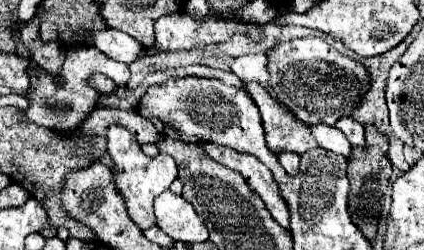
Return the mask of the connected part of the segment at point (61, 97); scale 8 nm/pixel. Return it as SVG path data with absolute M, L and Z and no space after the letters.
M93 47L71 49L57 75L49 75L49 71L43 71L41 67L27 67L31 85L29 85L29 91L25 93L25 97L29 99L29 107L27 107L27 111L23 111L21 121L39 123L41 127L51 129L59 135L77 133L81 123L87 119L87 115L97 109L97 101L101 99L101 93L93 85L89 85L89 79L97 71L101 75L105 75L107 79L111 79L113 83L117 83L117 87L125 87L129 81L129 67L125 63L113 61Z

